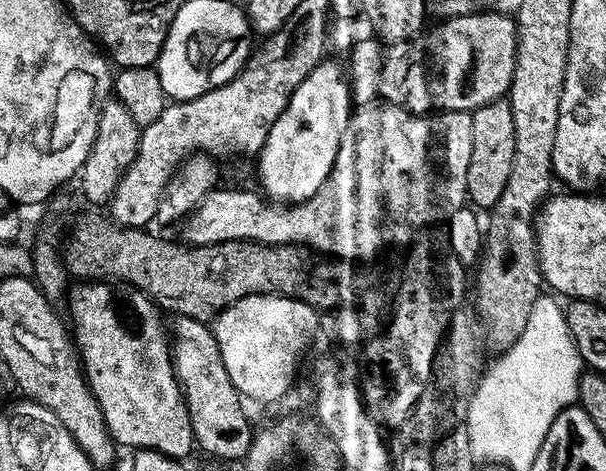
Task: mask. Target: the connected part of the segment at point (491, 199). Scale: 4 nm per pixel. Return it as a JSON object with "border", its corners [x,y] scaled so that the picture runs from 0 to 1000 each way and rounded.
{"border":[[[820,208],[807,212],[805,221],[781,236],[779,251],[781,316],[767,378],[767,403],[774,427],[781,425],[799,446],[810,446],[822,429],[822,420],[828,420],[828,403],[835,403],[842,352],[848,344],[848,242],[837,210]]]}

